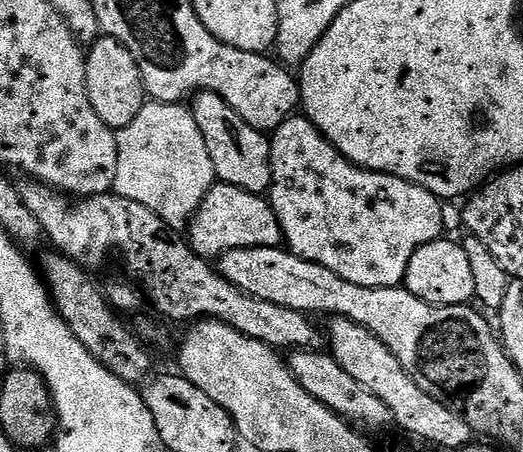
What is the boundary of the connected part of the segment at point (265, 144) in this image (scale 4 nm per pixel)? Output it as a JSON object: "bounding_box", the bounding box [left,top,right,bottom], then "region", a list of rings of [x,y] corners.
{"bounding_box":[193,91,271,195],"region":[[[196,91],[193,96],[193,114],[201,135],[205,137],[205,145],[209,149],[209,157],[213,157],[215,178],[218,182],[237,185],[254,195],[263,195],[271,190],[271,140],[266,134],[253,125],[249,125],[232,109],[217,93],[212,91]]]}

